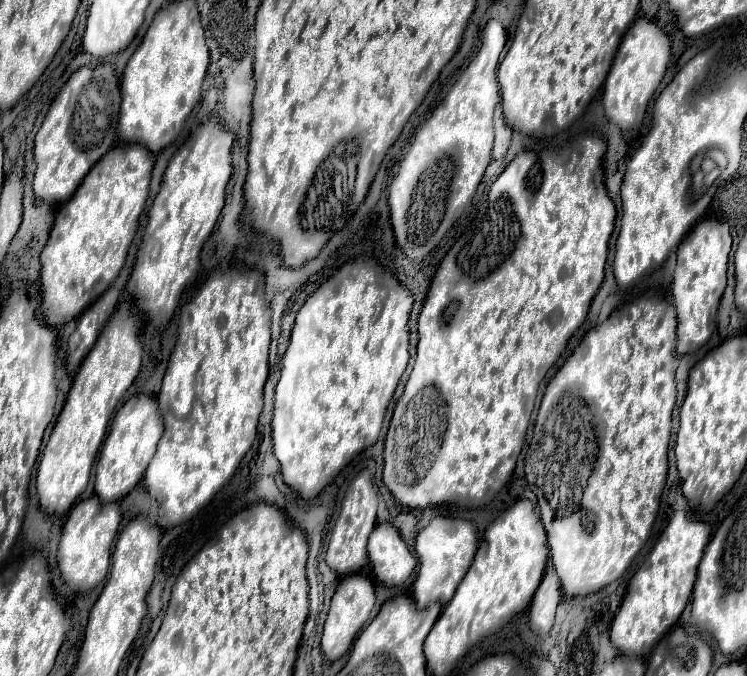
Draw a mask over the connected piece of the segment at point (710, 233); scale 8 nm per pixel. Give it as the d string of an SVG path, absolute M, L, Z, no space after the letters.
M701 220L685 236L677 250L677 268L673 278L673 304L679 318L677 352L689 354L705 344L715 328L715 314L727 284L727 258L731 252L731 232L717 220Z

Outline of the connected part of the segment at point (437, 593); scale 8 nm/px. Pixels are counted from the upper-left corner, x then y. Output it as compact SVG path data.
M433 518L415 538L415 552L419 556L419 572L413 584L413 600L417 608L425 608L431 602L441 602L443 606L451 600L455 588L467 574L471 560L477 552L477 530L469 520L463 518Z

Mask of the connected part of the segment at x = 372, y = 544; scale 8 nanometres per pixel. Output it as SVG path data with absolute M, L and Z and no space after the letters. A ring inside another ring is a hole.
M381 522L373 528L367 552L377 580L385 586L403 584L413 574L417 564L417 560L401 540L397 528L389 522Z

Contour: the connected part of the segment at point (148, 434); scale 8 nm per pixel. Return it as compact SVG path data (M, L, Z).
M137 394L117 410L111 422L111 430L101 446L99 462L95 468L95 494L99 496L99 500L117 502L135 488L135 484L143 478L145 468L155 454L161 434L163 434L163 418L159 414L157 400L153 396Z

